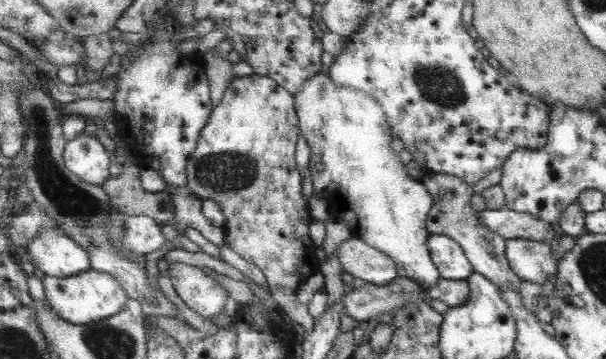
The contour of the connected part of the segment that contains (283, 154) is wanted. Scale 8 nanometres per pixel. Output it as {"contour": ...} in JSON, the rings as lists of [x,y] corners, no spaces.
{"contour":[[[255,72],[252,75],[245,75],[244,77],[235,77],[233,82],[229,85],[228,91],[221,101],[221,105],[214,108],[211,114],[209,124],[202,132],[200,143],[197,150],[192,156],[188,164],[188,184],[187,188],[197,199],[216,200],[220,204],[223,212],[226,214],[227,222],[225,226],[225,242],[237,255],[240,255],[246,261],[256,265],[267,278],[268,288],[272,294],[272,298],[277,302],[279,308],[283,310],[285,315],[288,315],[291,320],[295,321],[302,327],[306,334],[311,334],[315,330],[316,318],[310,313],[308,305],[303,305],[295,299],[295,291],[297,287],[308,277],[317,274],[319,271],[319,258],[317,258],[317,250],[309,236],[309,226],[313,222],[313,218],[309,213],[309,206],[304,195],[304,184],[301,176],[301,171],[296,163],[296,150],[298,147],[298,140],[301,137],[300,120],[296,113],[295,96],[289,92],[284,86],[277,84],[276,80],[268,76],[261,76]]]}

